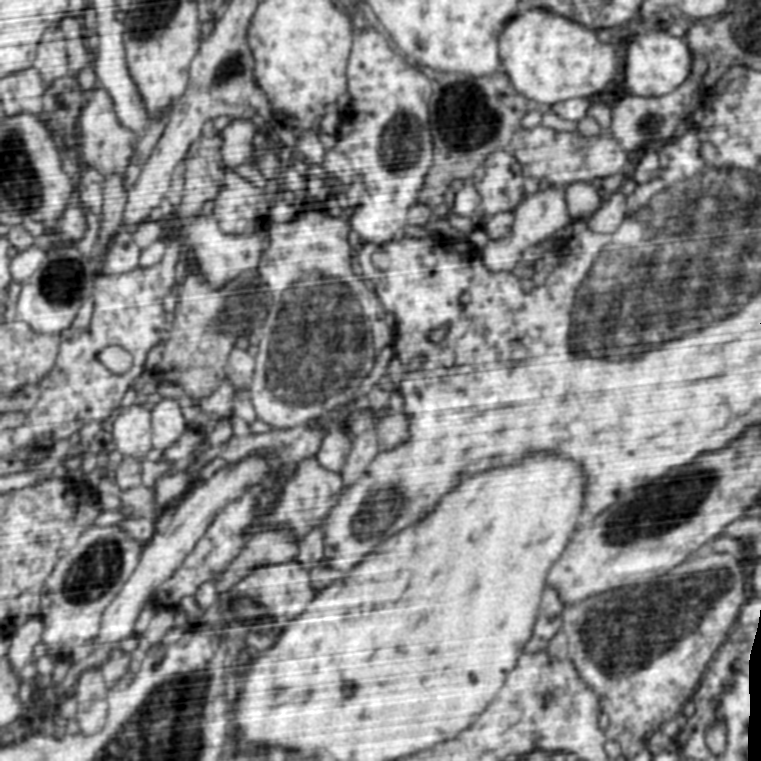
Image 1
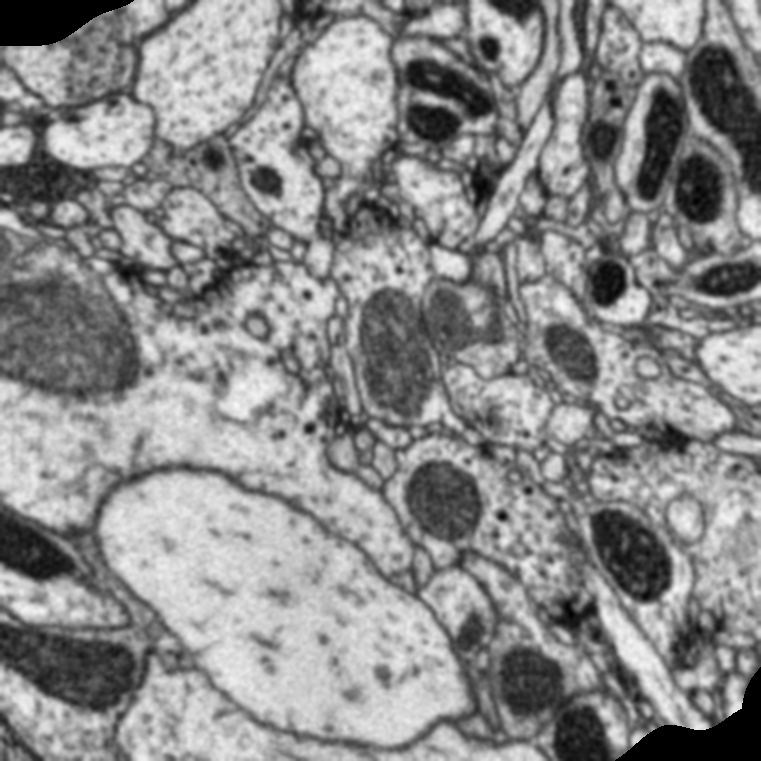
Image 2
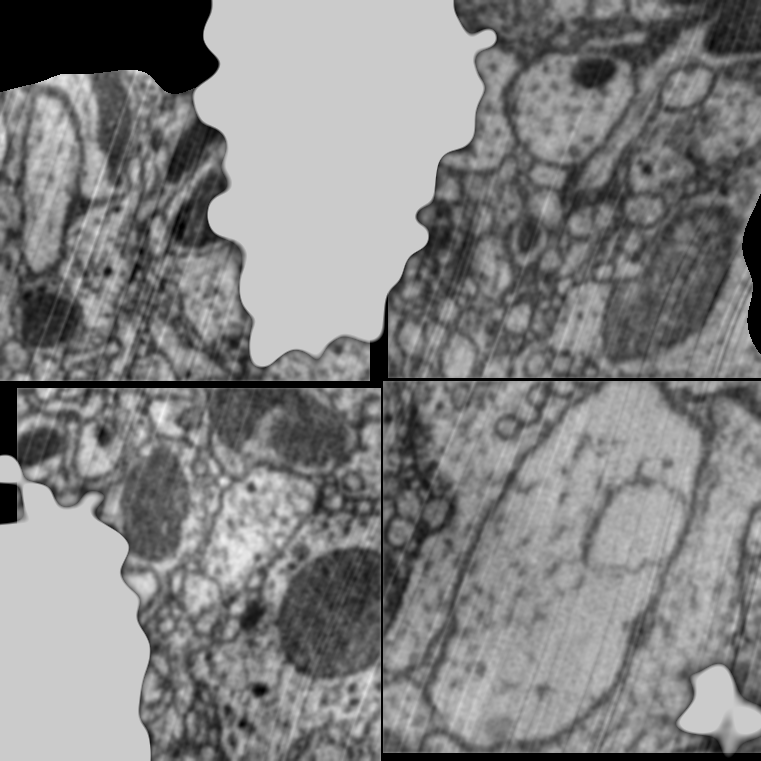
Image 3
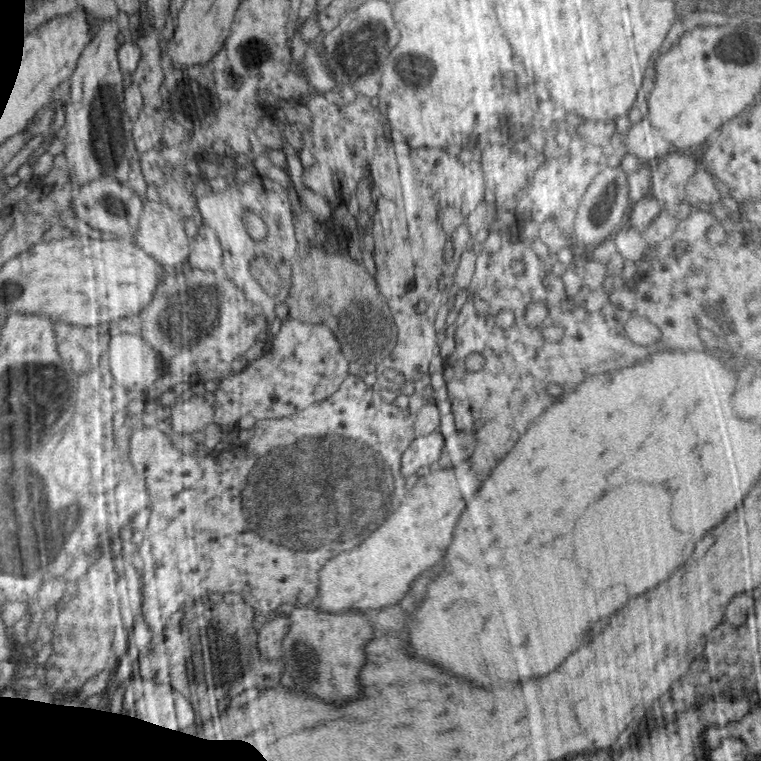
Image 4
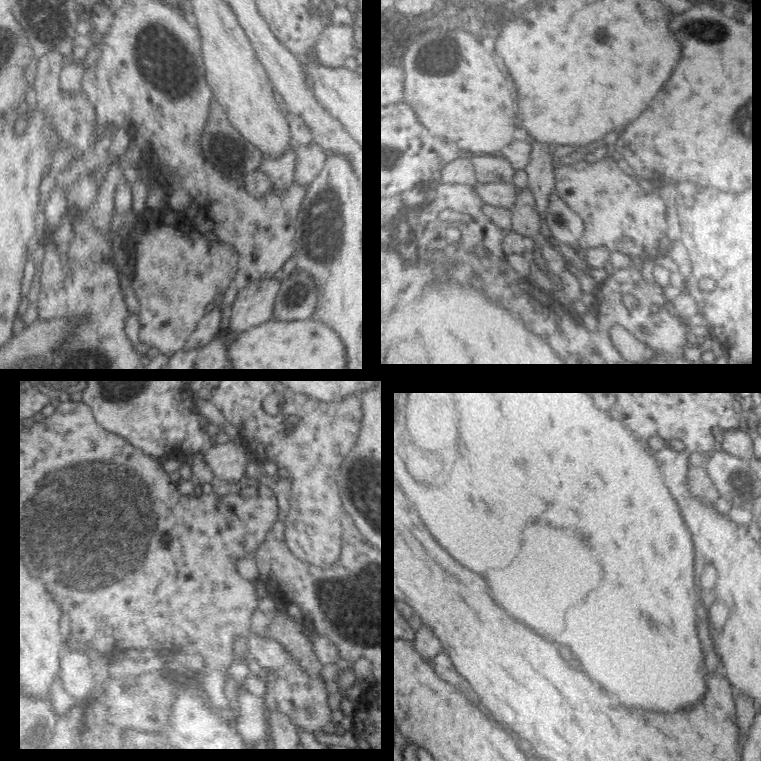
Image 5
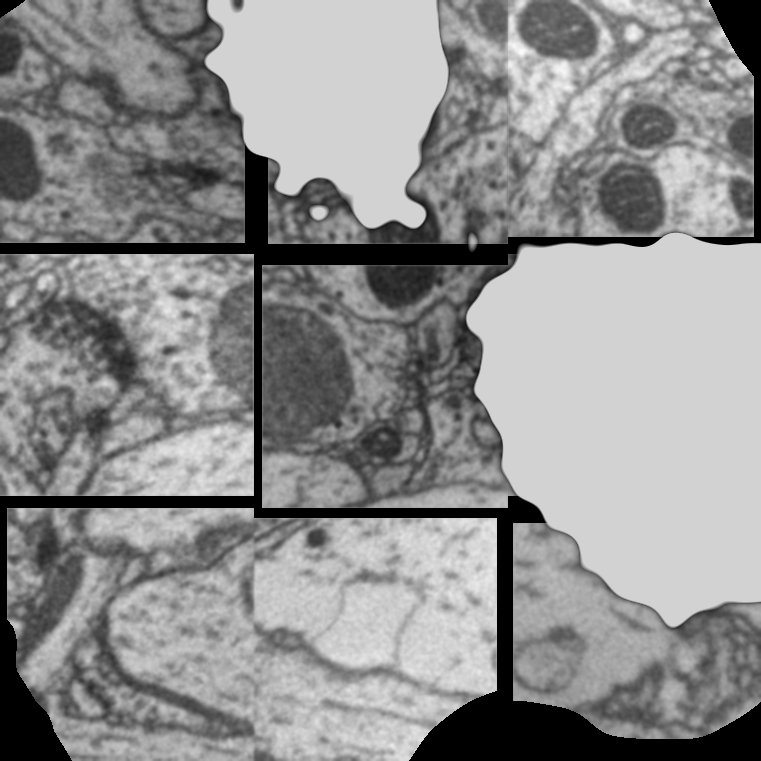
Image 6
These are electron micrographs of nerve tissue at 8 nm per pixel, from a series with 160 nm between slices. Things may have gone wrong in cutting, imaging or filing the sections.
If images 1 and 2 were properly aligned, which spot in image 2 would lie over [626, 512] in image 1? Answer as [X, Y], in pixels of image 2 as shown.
[79, 559]

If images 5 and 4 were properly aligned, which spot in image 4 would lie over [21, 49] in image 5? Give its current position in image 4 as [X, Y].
[391, 76]

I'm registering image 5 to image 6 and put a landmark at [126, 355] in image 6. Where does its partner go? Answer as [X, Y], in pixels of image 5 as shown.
[144, 632]

